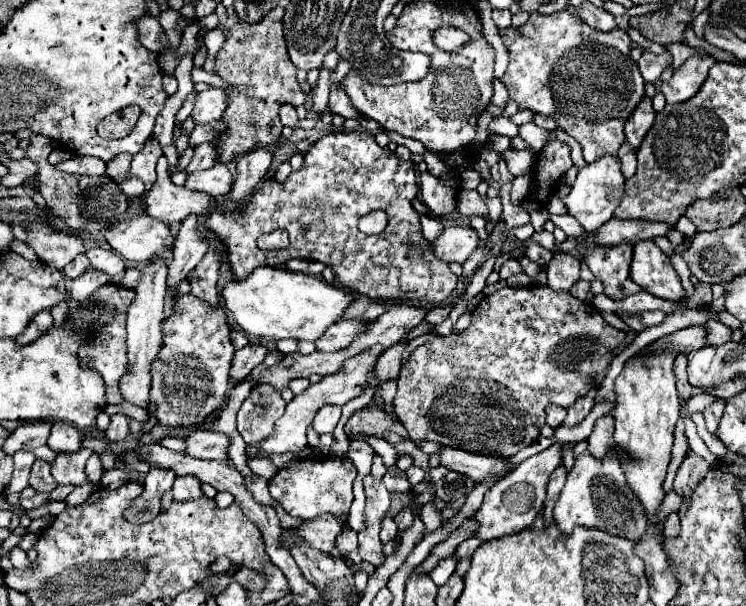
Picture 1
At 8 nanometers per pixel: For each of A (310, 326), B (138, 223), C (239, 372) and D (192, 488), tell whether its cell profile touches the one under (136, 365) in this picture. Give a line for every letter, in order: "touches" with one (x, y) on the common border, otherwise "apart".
A: apart
B: touches (153, 259)
C: apart
D: apart

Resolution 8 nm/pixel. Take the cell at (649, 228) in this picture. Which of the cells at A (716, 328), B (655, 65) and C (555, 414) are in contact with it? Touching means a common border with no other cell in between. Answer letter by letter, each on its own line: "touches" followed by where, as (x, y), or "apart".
A: apart
B: apart
C: apart

